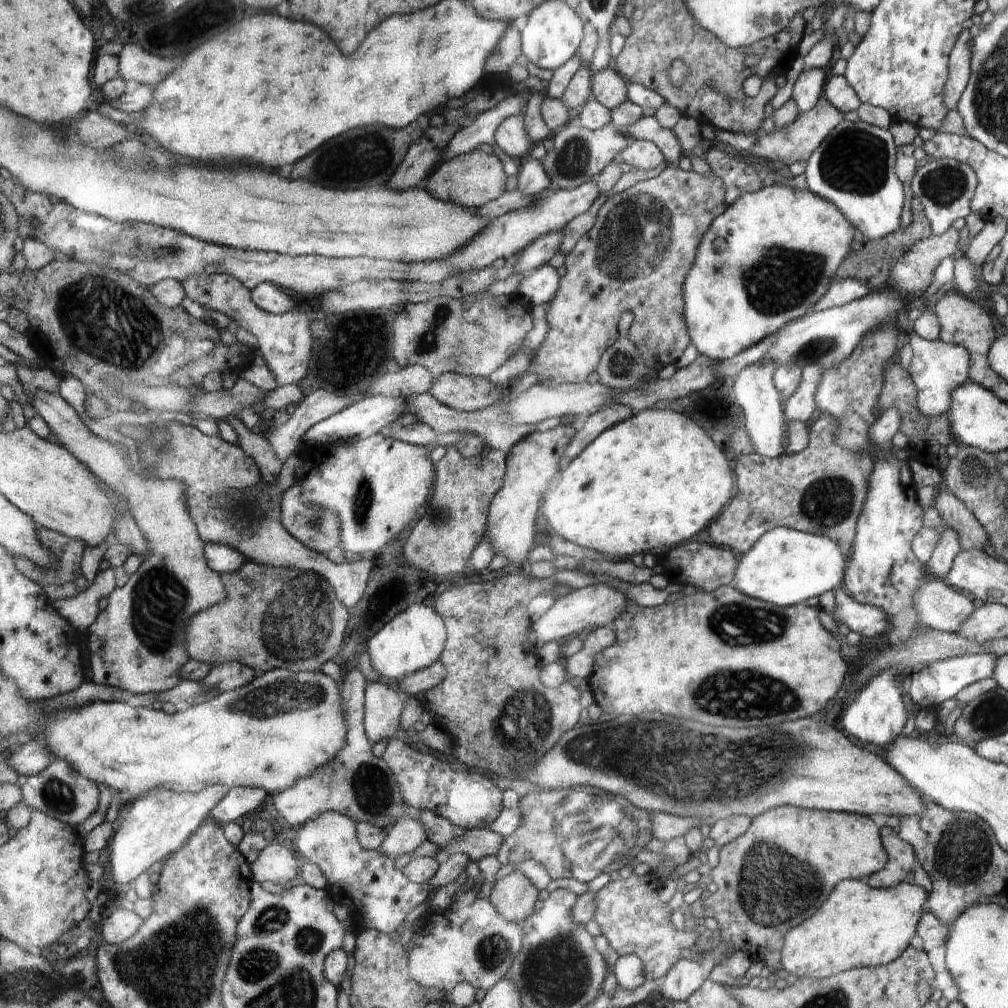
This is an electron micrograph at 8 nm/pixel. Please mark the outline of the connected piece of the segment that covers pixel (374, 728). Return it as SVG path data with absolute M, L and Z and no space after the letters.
M366 681L363 714L366 714L366 734L378 740L394 738L394 733L401 722L402 710L407 695L394 692L382 682Z

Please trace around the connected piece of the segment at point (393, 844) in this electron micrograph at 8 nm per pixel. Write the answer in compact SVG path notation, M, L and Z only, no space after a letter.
M409 815L398 821L388 831L378 852L388 855L395 861L399 856L412 854L426 838L422 823L417 818Z

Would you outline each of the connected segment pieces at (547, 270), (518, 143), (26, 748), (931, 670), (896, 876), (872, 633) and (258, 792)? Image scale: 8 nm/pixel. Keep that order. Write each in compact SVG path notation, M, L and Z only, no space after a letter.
M544 263L521 279L516 294L524 302L530 302L531 305L542 305L553 300L560 279L556 269L549 263Z
M512 115L505 118L495 132L495 142L512 158L520 156L526 159L526 152L531 145L524 128L523 116Z
M32 740L32 742L26 742L20 750L16 750L14 756L9 756L8 765L18 775L28 778L32 775L41 774L48 764L50 764L48 752Z
M960 655L944 659L924 667L918 672L911 672L907 677L907 689L910 698L917 710L926 707L935 708L948 698L956 698L957 694L968 685L974 684L980 679L987 679L993 676L995 658L990 655Z
M885 826L880 829L881 843L888 860L882 870L866 878L867 883L875 889L890 889L899 882L906 880L906 874L913 869L917 861L915 850L897 831Z
M833 590L833 594L836 594L833 617L838 625L844 623L851 631L861 634L862 636L867 636L870 639L887 633L891 629L891 623L882 609L872 605L862 604L854 600L846 590L843 591L844 592L842 592L842 590Z
M232 787L212 810L209 820L234 823L240 816L246 816L253 811L260 811L271 795L265 790L252 787Z

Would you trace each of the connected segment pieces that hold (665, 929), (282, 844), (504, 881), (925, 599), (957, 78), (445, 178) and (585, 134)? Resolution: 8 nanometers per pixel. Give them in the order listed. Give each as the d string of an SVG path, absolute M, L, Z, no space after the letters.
M633 874L627 879L610 881L595 892L597 907L594 918L601 928L602 935L608 940L610 949L614 949L620 957L625 954L638 956L648 980L662 979L676 964L682 948L696 948L696 934L674 930L670 922L670 910L660 900L660 896L642 894L656 886L660 886L660 882L649 878L649 874L641 878Z
M283 838L270 842L250 865L254 880L281 884L285 887L298 874L298 854L289 847Z
M513 871L495 882L489 901L508 922L523 924L534 914L538 890L520 871Z
M943 580L926 581L915 592L913 603L921 621L930 629L947 633L958 633L977 607L977 602L971 596Z
M971 26L962 29L958 35L958 42L950 52L948 80L942 96L942 104L946 106L946 110L956 109L956 104L968 85L971 76L971 52L968 44L974 32Z
M474 149L472 152L451 158L442 166L438 165L426 178L423 187L436 199L478 209L500 197L504 193L504 184L506 174L502 170L502 162L494 153L488 154Z
M612 123L597 130L586 130L579 124L566 125L552 136L553 149L547 151L541 165L551 178L552 186L568 190L593 181L594 176L617 160L622 150L633 142L628 134L618 130Z

